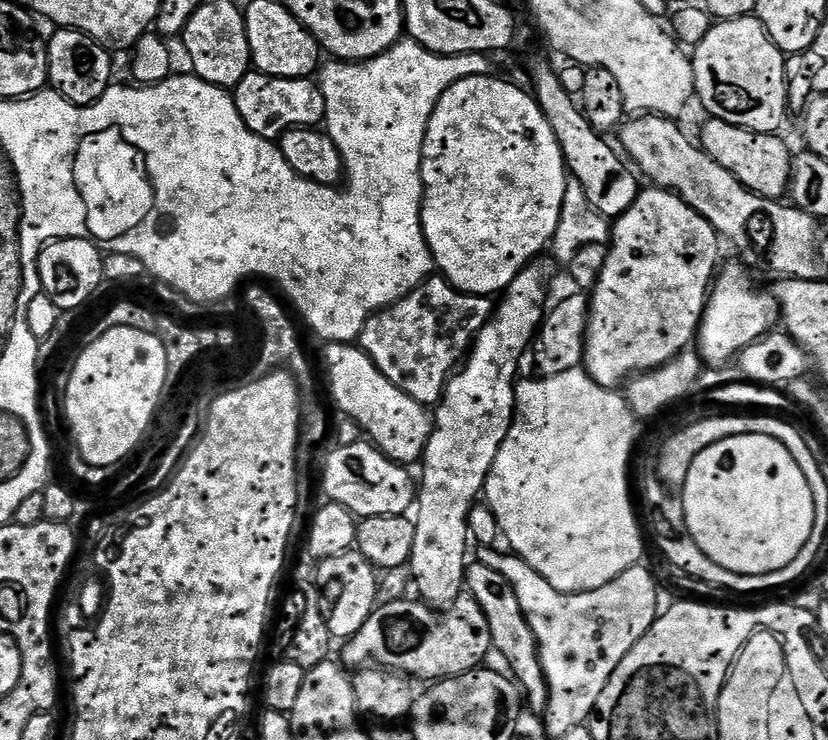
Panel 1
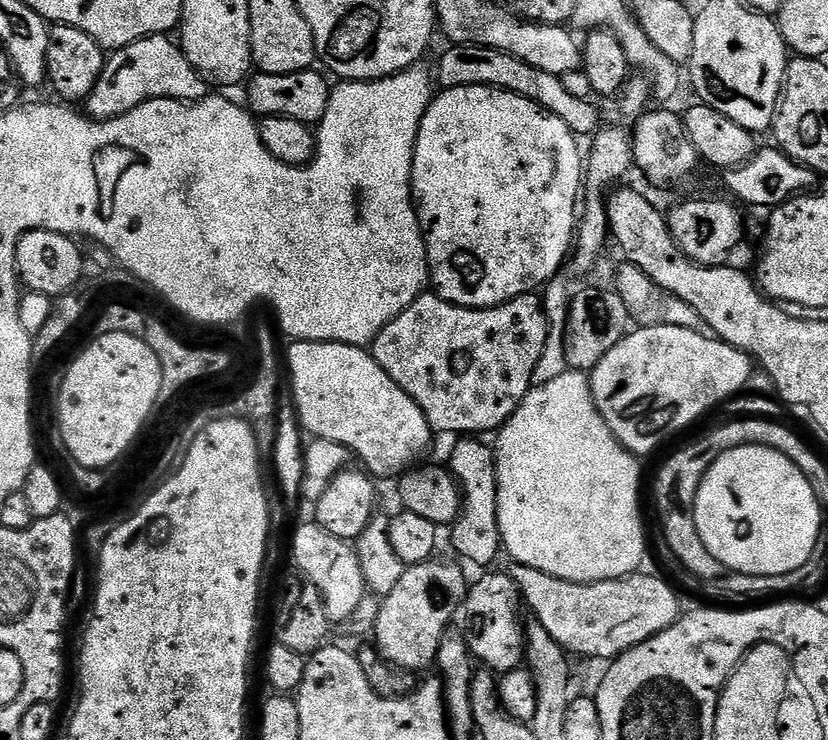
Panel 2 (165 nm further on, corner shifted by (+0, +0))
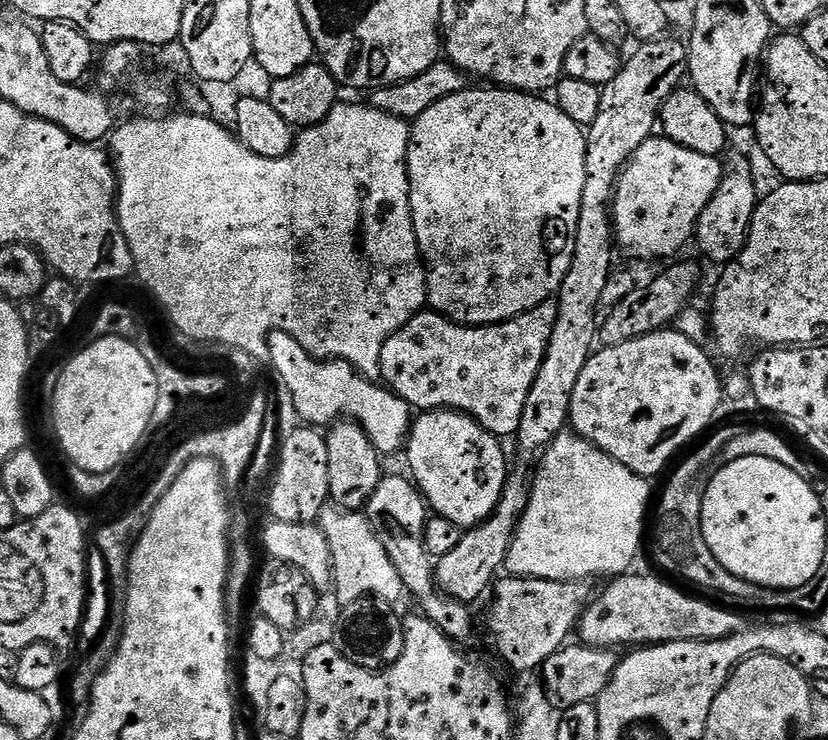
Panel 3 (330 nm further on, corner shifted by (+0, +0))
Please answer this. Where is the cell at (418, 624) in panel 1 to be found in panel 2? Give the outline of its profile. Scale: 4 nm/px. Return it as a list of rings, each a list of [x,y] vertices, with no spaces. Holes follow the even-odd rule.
[[[507,571],[488,572],[480,581],[469,587],[462,605],[464,628],[462,635],[473,657],[485,669],[505,674],[521,667],[526,656],[526,624],[520,621],[522,601],[518,586],[508,577]]]

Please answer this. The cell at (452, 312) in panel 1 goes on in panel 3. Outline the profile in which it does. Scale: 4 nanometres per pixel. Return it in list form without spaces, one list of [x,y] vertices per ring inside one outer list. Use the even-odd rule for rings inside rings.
[[[555,299],[542,302],[529,312],[503,320],[500,324],[469,326],[457,324],[455,320],[449,320],[447,316],[431,310],[419,312],[410,318],[410,322],[406,322],[406,326],[402,326],[402,330],[386,338],[380,363],[383,383],[413,410],[435,412],[437,408],[450,408],[453,412],[464,412],[477,420],[487,432],[497,438],[515,437],[520,431],[526,394],[530,394],[530,386],[534,386],[534,378],[538,378],[550,334],[554,334],[557,314]]]

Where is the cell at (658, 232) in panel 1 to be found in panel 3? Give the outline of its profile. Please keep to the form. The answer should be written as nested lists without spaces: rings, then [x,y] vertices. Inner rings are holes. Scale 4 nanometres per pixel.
[[[736,160],[732,164],[731,171],[725,175],[720,183],[720,189],[710,198],[706,210],[698,218],[694,229],[695,243],[700,243],[700,248],[713,260],[717,266],[723,266],[729,260],[734,259],[746,246],[748,231],[754,218],[754,210],[758,203],[756,196],[756,180],[748,169],[744,160]]]

